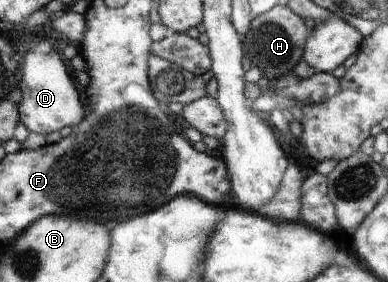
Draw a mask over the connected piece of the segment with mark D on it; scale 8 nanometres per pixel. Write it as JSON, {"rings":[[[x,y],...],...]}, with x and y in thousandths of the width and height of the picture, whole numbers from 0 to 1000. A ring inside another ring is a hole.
{"rings":[[[121,135],[106,138],[82,177],[70,181],[52,209],[57,287],[52,319],[57,358],[46,376],[52,436],[80,472],[126,479],[137,465],[183,454],[219,418],[214,365],[204,358],[204,323],[157,209],[157,195],[131,167]]]}

